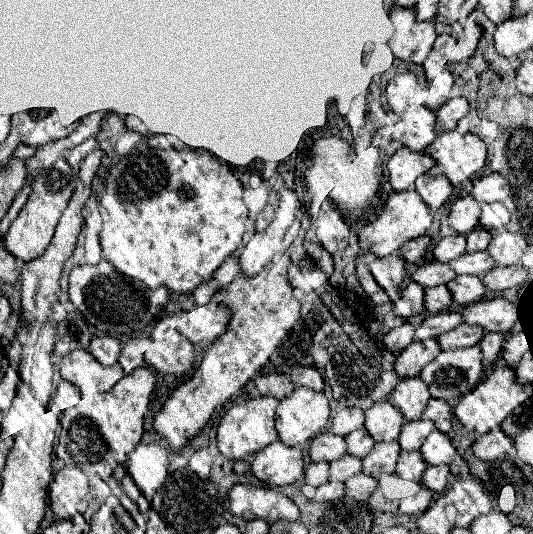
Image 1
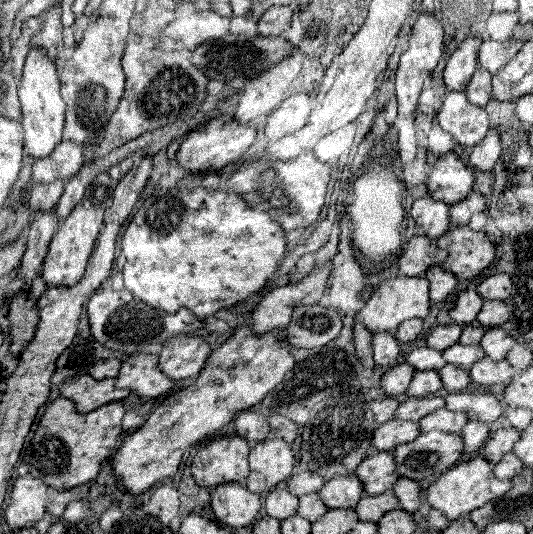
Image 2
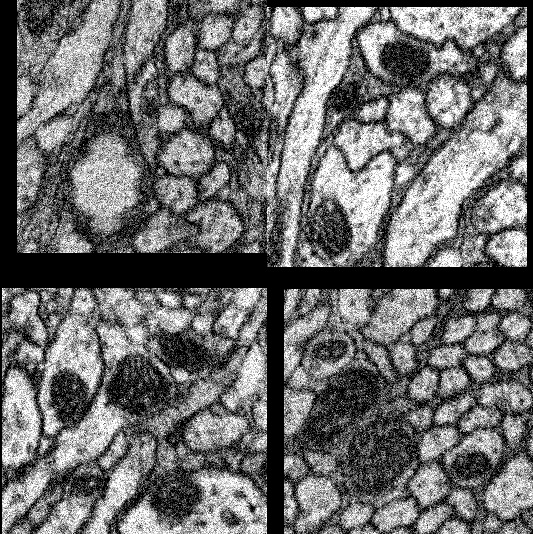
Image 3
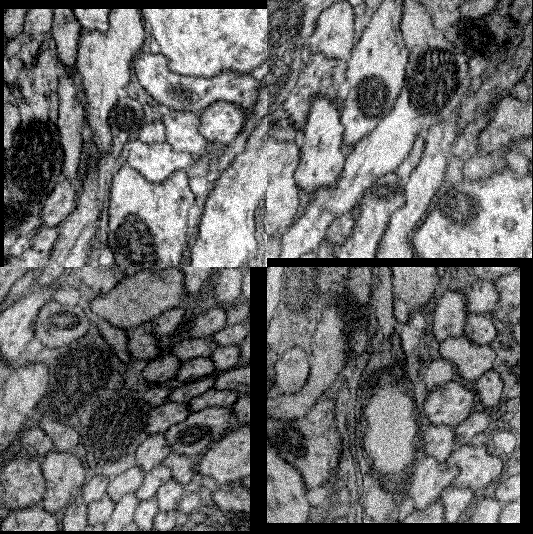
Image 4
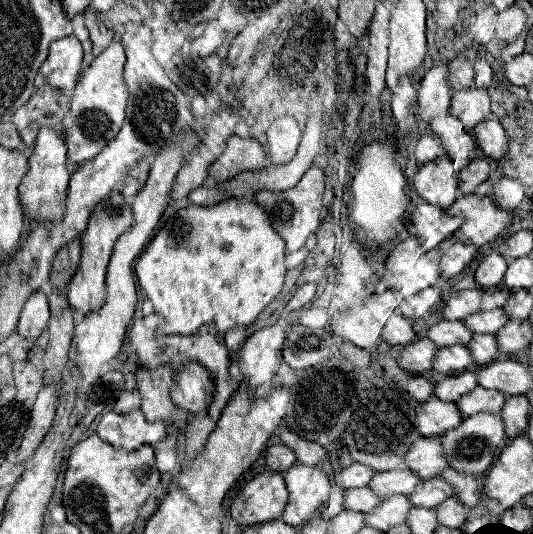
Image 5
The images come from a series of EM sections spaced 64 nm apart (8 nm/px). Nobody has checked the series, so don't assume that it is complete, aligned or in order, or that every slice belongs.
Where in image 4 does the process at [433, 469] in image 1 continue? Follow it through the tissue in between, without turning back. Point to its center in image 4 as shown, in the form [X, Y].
[166, 523]

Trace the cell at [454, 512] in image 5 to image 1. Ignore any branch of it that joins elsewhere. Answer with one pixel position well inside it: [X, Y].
[437, 450]

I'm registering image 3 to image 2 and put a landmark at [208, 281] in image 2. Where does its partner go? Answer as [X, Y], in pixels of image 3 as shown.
[473, 12]

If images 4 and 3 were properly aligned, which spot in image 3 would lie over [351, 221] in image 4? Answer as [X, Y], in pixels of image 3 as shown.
[47, 510]

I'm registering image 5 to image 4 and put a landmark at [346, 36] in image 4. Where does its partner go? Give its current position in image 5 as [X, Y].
[74, 71]

